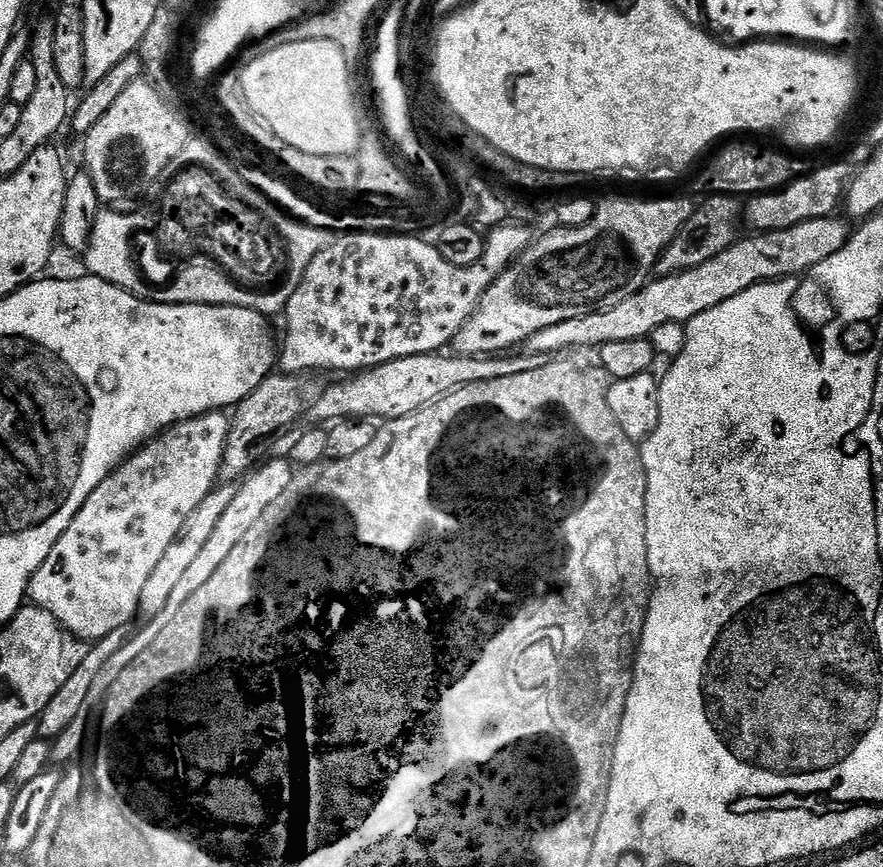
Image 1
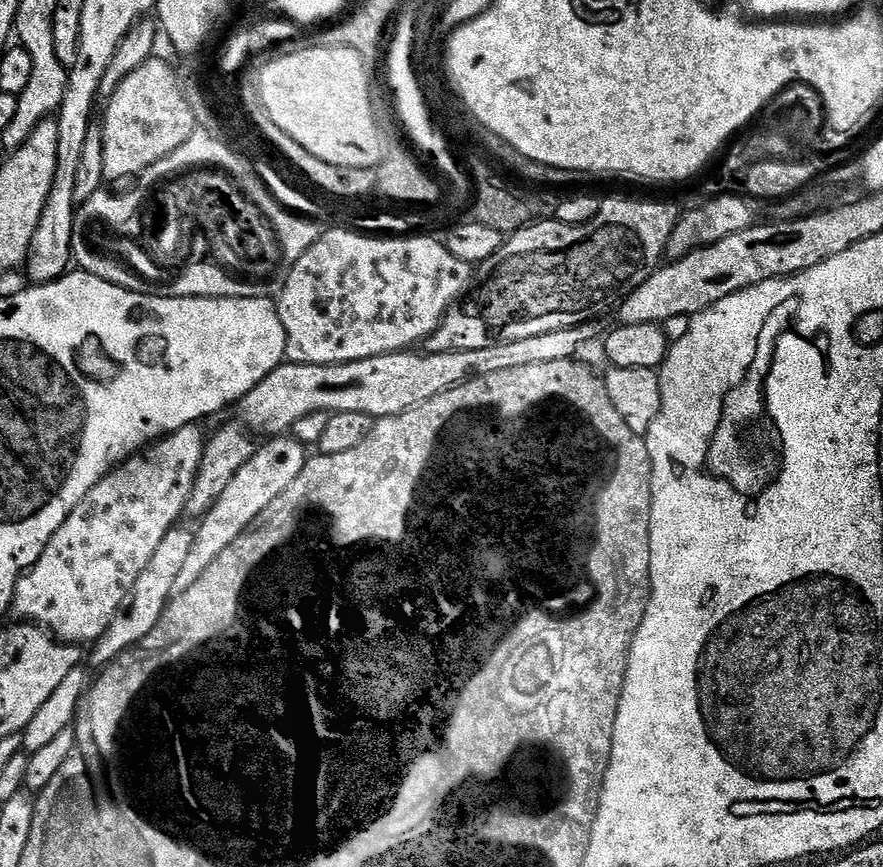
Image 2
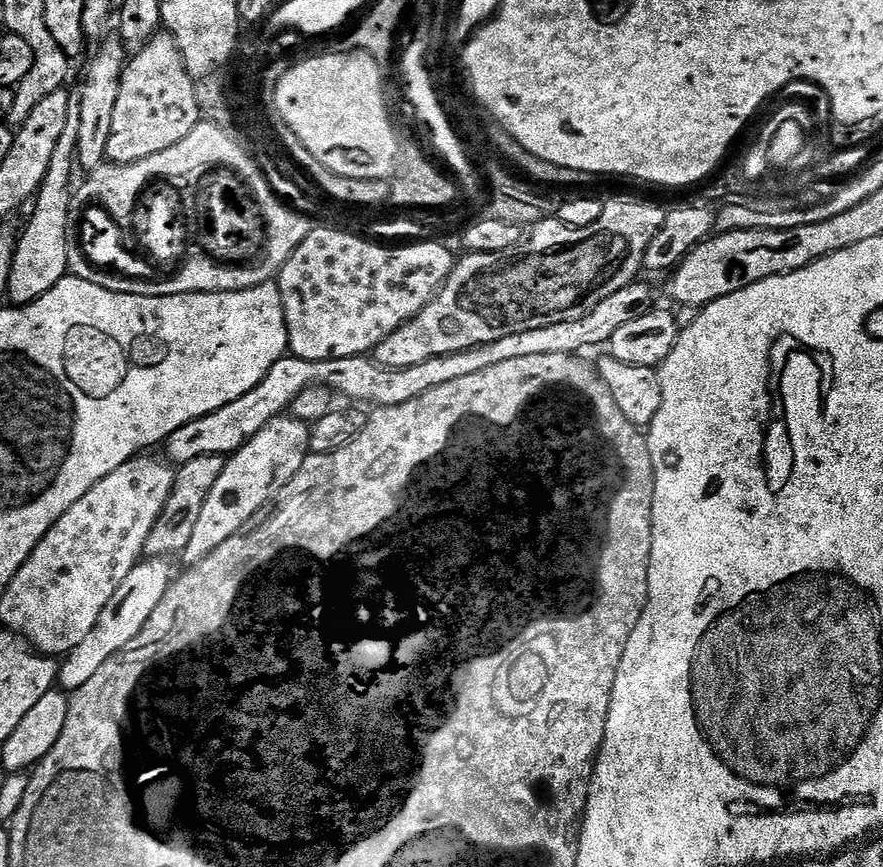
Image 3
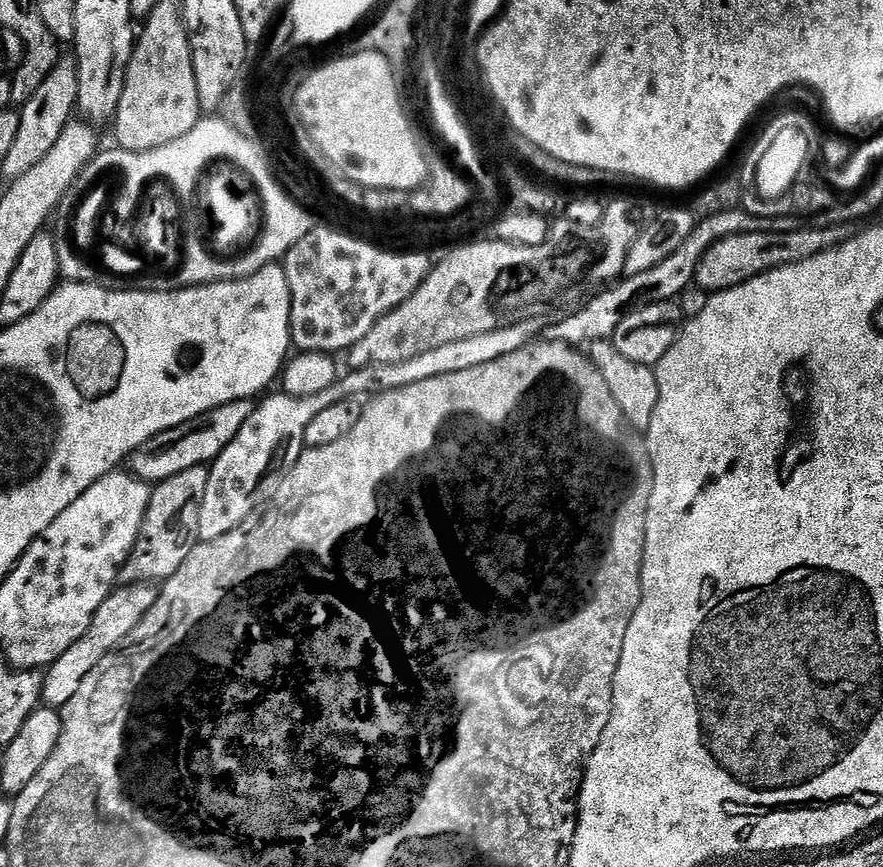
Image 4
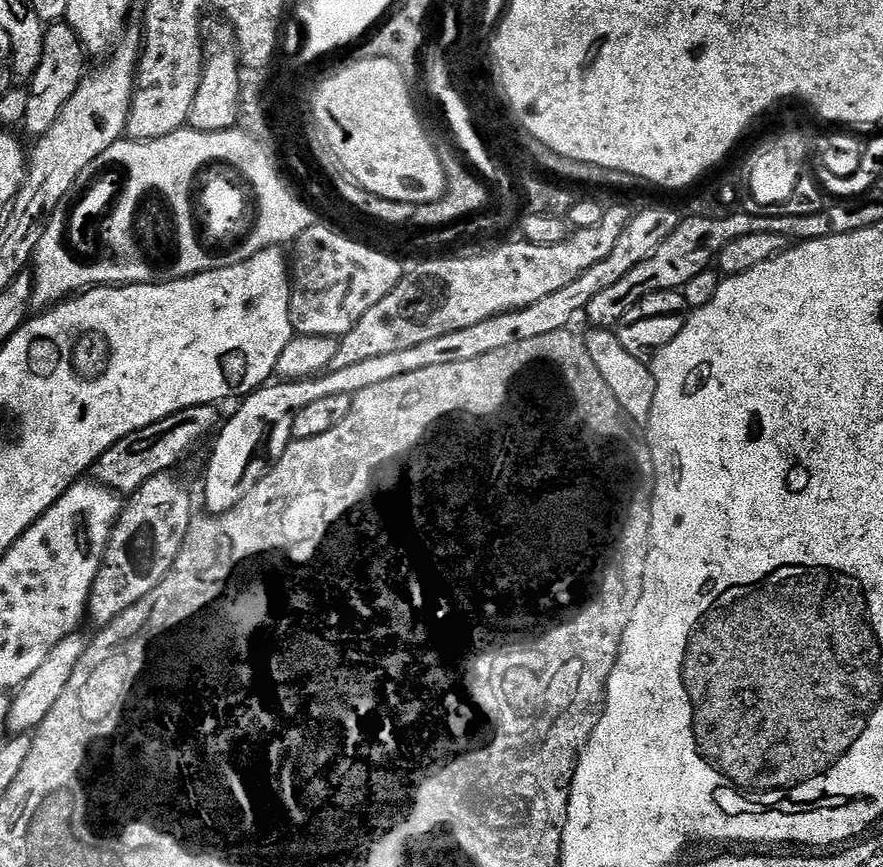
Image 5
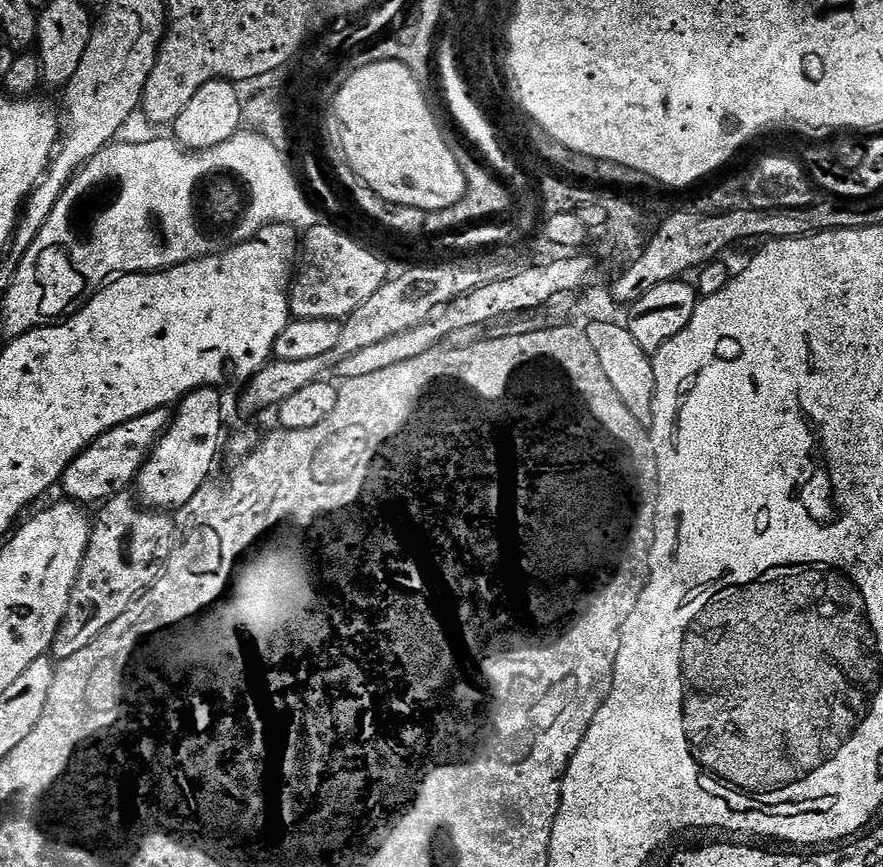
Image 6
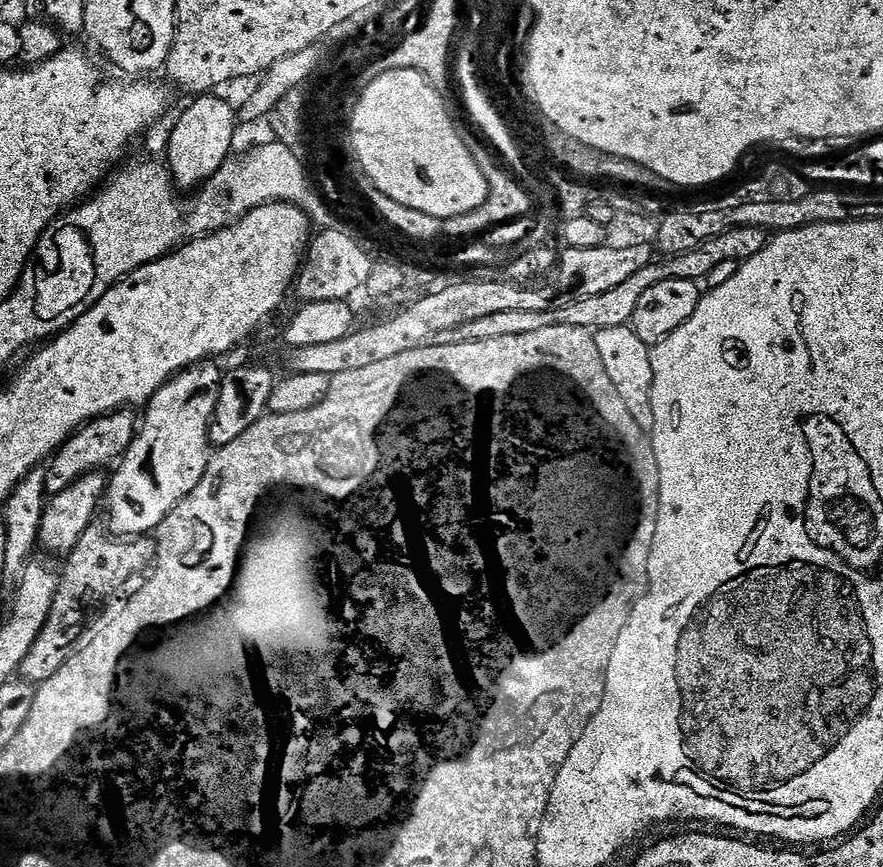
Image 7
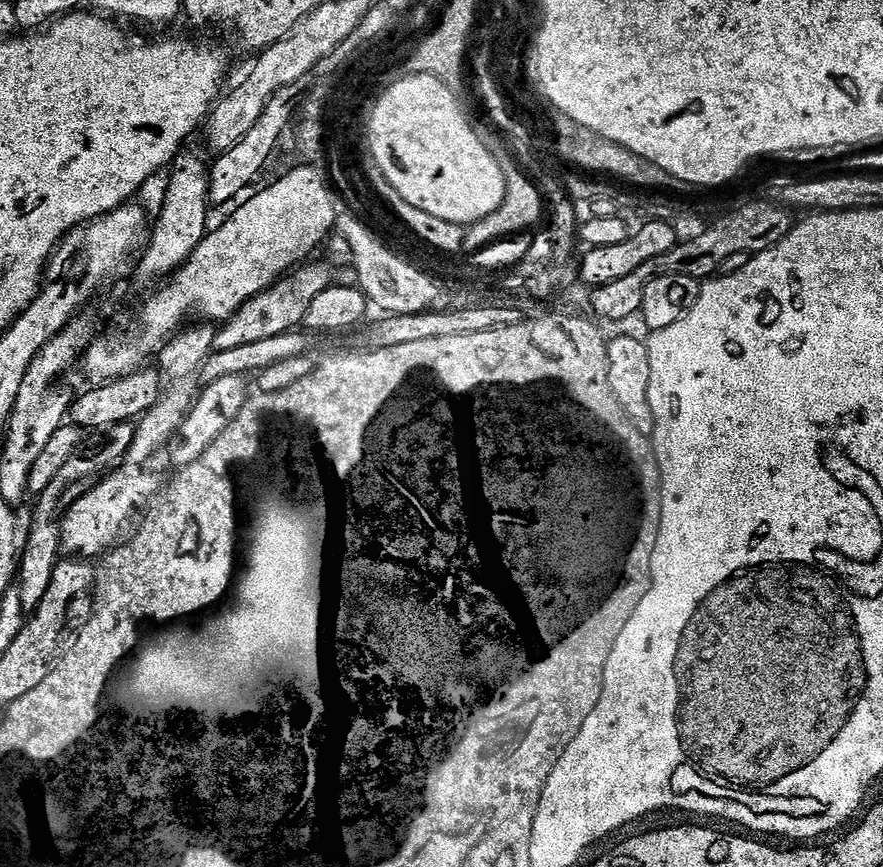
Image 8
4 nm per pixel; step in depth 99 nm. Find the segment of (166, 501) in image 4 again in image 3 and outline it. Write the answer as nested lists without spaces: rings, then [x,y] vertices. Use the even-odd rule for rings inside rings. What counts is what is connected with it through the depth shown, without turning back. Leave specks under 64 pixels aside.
[[[203,455],[191,459],[177,469],[174,486],[158,522],[154,522],[154,530],[144,547],[145,553],[152,558],[172,558],[172,555],[183,553],[186,542],[190,542],[194,534],[194,525],[202,514],[203,503],[213,489],[222,470],[225,469],[226,458],[216,455]]]

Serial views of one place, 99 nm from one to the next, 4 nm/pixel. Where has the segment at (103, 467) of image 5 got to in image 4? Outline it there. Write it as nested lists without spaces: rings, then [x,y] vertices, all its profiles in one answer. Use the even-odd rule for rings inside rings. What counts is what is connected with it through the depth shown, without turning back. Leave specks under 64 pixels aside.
[[[235,400],[226,406],[218,406],[190,422],[182,422],[182,426],[162,430],[162,434],[154,434],[154,438],[142,442],[142,446],[130,453],[126,461],[127,471],[139,480],[145,480],[150,486],[155,486],[190,467],[199,464],[211,465],[212,461],[218,458],[218,454],[222,454],[222,450],[234,440],[234,434],[242,428],[245,415],[245,401]]]

